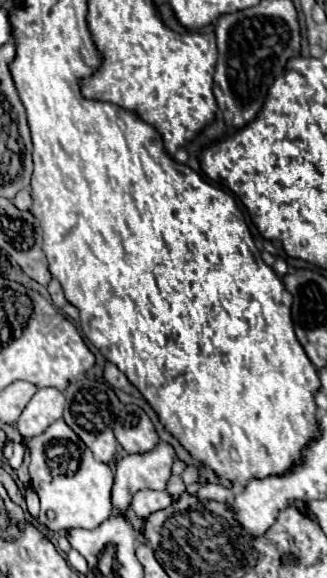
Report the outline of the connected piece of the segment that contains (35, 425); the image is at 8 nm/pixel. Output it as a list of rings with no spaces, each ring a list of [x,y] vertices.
[[[53,387],[39,389],[33,399],[27,403],[23,409],[17,429],[23,437],[33,437],[41,435],[53,421],[61,419],[63,409],[65,409],[65,395]]]

